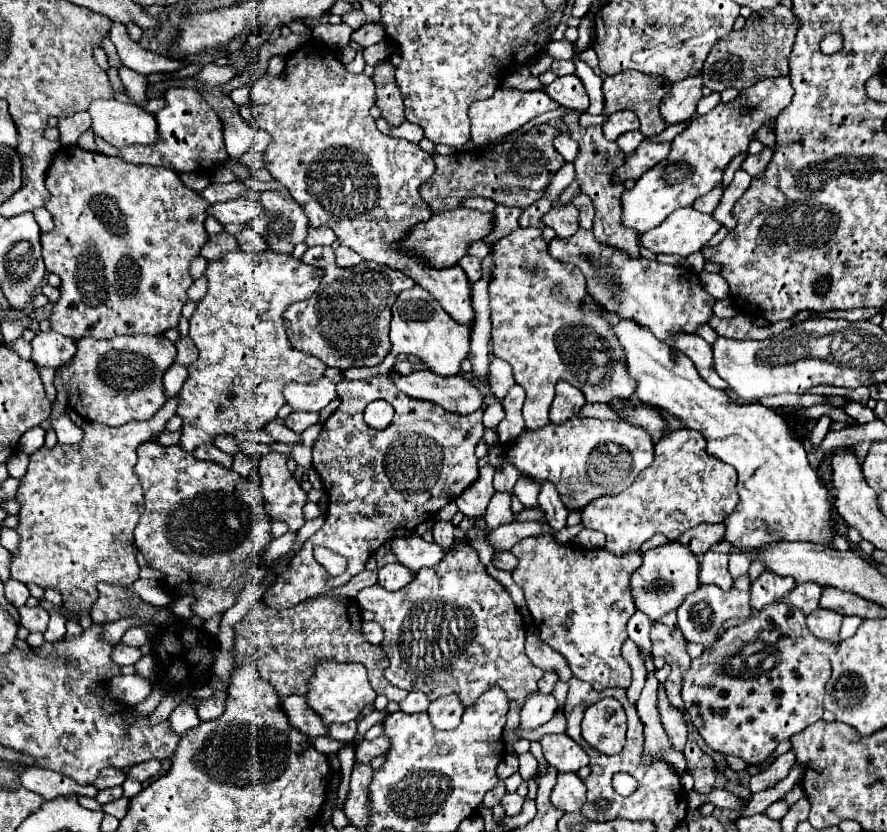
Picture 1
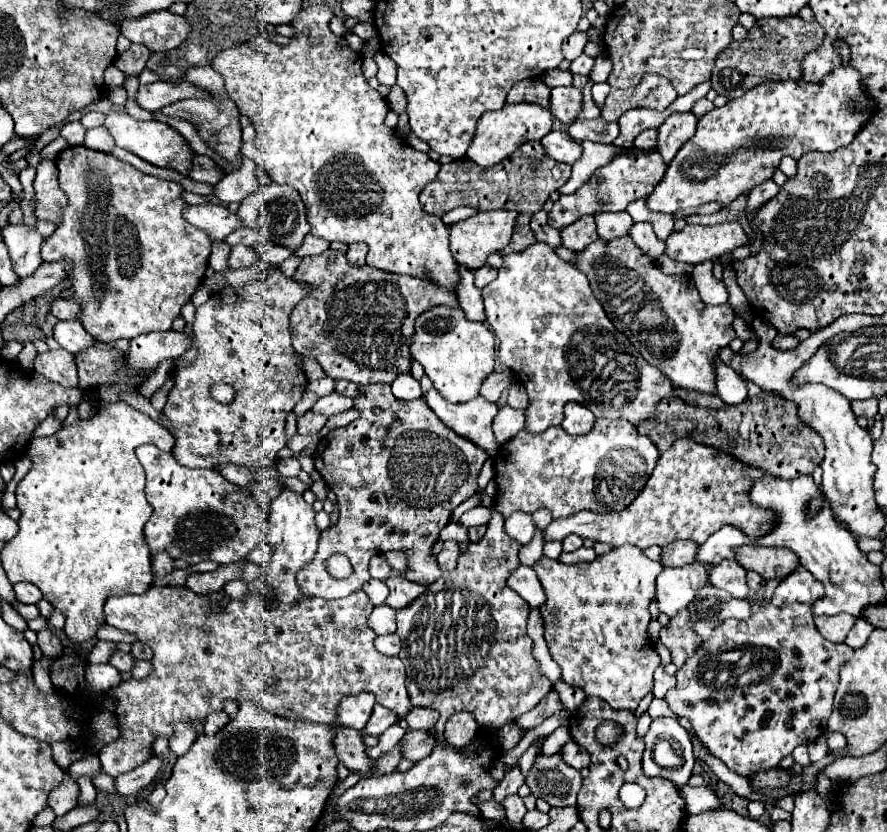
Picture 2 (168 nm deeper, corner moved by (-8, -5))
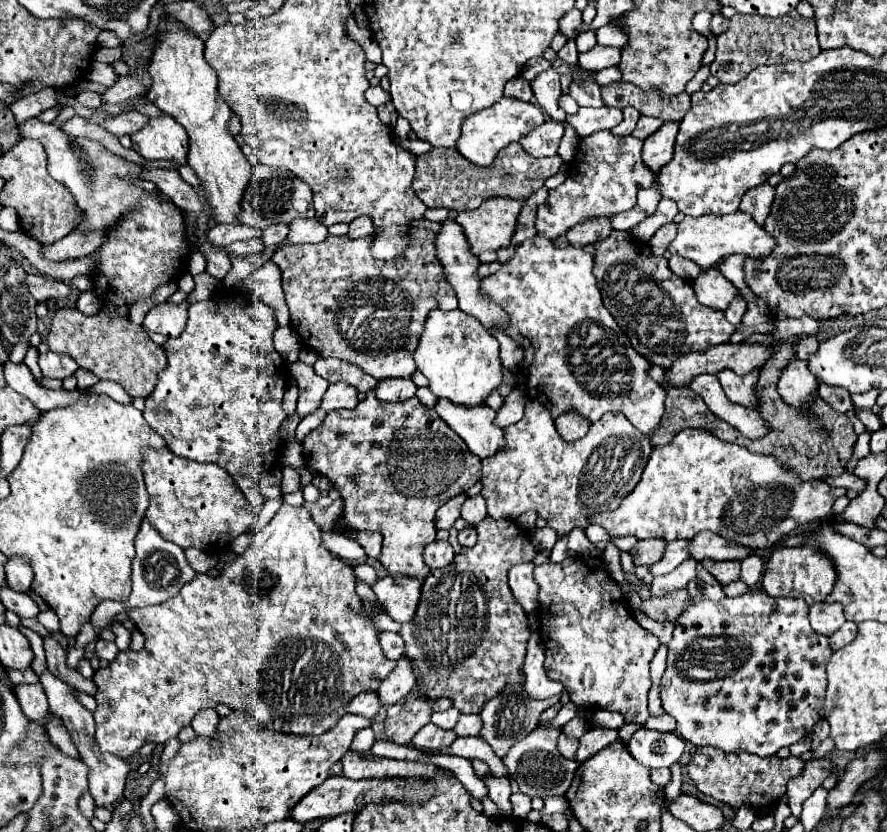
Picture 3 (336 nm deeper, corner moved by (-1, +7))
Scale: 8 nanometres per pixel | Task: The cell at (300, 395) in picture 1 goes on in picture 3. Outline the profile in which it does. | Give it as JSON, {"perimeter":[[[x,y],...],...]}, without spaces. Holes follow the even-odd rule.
{"perimeter":[[[335,382],[329,384],[321,408],[325,412],[335,412],[335,410],[343,410],[343,408],[355,408],[357,406],[357,390],[351,384],[345,382]]]}

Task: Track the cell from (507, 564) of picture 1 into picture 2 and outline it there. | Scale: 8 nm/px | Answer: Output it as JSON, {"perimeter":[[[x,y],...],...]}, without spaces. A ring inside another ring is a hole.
{"perimeter":[[[520,566],[516,572],[512,572],[512,576],[508,578],[508,586],[522,600],[526,600],[530,608],[540,608],[546,600],[542,584],[540,584],[536,572],[530,566]]]}

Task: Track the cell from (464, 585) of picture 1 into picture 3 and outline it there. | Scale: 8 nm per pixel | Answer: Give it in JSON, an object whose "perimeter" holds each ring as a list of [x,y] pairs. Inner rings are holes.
{"perimeter":[[[485,516],[475,530],[477,544],[473,548],[461,548],[449,566],[429,572],[421,586],[421,600],[413,620],[403,622],[399,630],[405,640],[405,658],[413,664],[413,672],[417,674],[417,690],[421,696],[429,700],[445,696],[463,714],[479,714],[483,706],[491,698],[499,696],[507,686],[513,684],[521,688],[525,684],[523,658],[529,640],[529,626],[525,610],[511,594],[507,572],[515,564],[531,562],[537,554],[529,534],[513,520],[493,520],[491,516]]]}

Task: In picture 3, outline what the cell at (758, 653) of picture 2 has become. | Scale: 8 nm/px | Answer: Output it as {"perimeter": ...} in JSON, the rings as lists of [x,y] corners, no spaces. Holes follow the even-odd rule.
{"perimeter":[[[749,590],[739,598],[725,598],[723,602],[717,602],[717,604],[709,600],[699,600],[681,614],[681,620],[677,620],[677,628],[673,630],[673,640],[669,644],[667,670],[661,680],[661,702],[665,712],[677,720],[677,732],[683,740],[689,740],[695,746],[713,746],[723,752],[745,750],[757,756],[773,756],[779,748],[791,746],[811,732],[815,722],[823,718],[823,698],[827,688],[825,666],[833,650],[829,646],[829,636],[821,636],[811,628],[807,620],[807,608],[809,606],[801,598],[785,598],[785,596],[771,598],[763,590]]]}

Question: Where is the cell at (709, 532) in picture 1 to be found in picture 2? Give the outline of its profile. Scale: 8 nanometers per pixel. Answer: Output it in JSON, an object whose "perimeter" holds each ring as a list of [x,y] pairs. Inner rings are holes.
{"perimeter":[[[676,540],[662,548],[660,562],[664,568],[678,568],[684,564],[692,564],[696,558],[696,550],[698,550],[698,544],[694,544],[690,540]]]}

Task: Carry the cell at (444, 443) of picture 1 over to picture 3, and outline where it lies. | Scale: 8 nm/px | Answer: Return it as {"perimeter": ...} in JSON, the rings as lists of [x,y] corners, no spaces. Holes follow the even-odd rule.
{"perimeter":[[[319,358],[313,368],[325,380],[341,380],[353,384],[357,390],[365,390],[365,400],[353,410],[329,412],[323,424],[307,434],[303,440],[305,464],[325,476],[341,494],[343,512],[339,526],[345,532],[379,532],[383,536],[381,564],[387,572],[423,580],[429,574],[429,566],[423,562],[423,548],[435,540],[435,512],[449,498],[467,492],[481,478],[481,458],[467,448],[463,438],[453,432],[433,408],[421,404],[417,396],[403,402],[381,402],[375,396],[377,380],[365,376],[361,368],[345,364],[345,360]]]}

